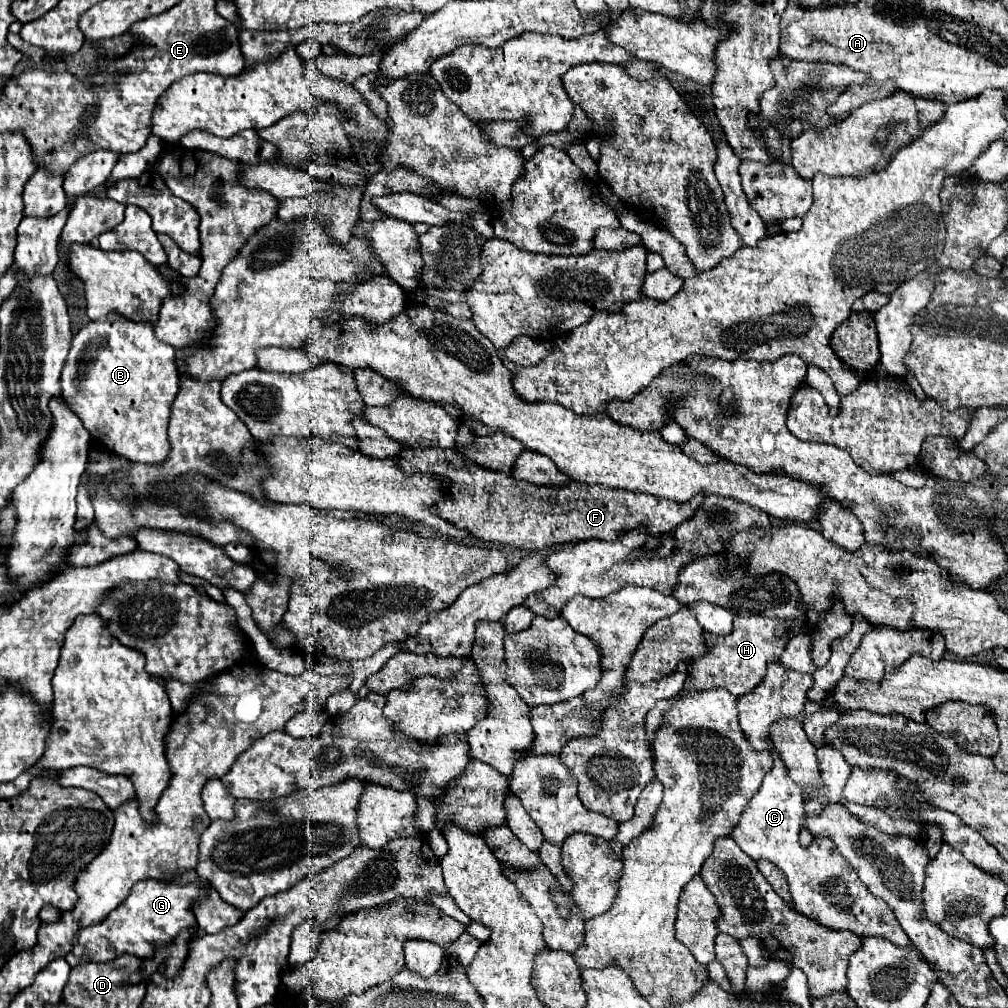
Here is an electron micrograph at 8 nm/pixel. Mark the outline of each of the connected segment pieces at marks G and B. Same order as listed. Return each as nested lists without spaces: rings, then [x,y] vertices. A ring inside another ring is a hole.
[[[145,879],[133,885],[129,897],[109,913],[103,923],[85,927],[79,931],[77,945],[65,957],[71,967],[81,963],[107,963],[121,955],[135,955],[135,957],[151,957],[155,945],[171,943],[179,931],[183,929],[197,929],[195,915],[191,911],[197,897],[205,895],[205,887],[191,883],[191,885],[177,885],[177,883],[163,883],[159,879]]]
[[[123,319],[89,321],[75,337],[61,371],[63,399],[87,427],[89,435],[107,449],[137,463],[161,463],[171,451],[167,425],[171,403],[179,391],[179,375],[175,375],[175,349],[161,343],[153,327],[147,323],[123,323]]]

